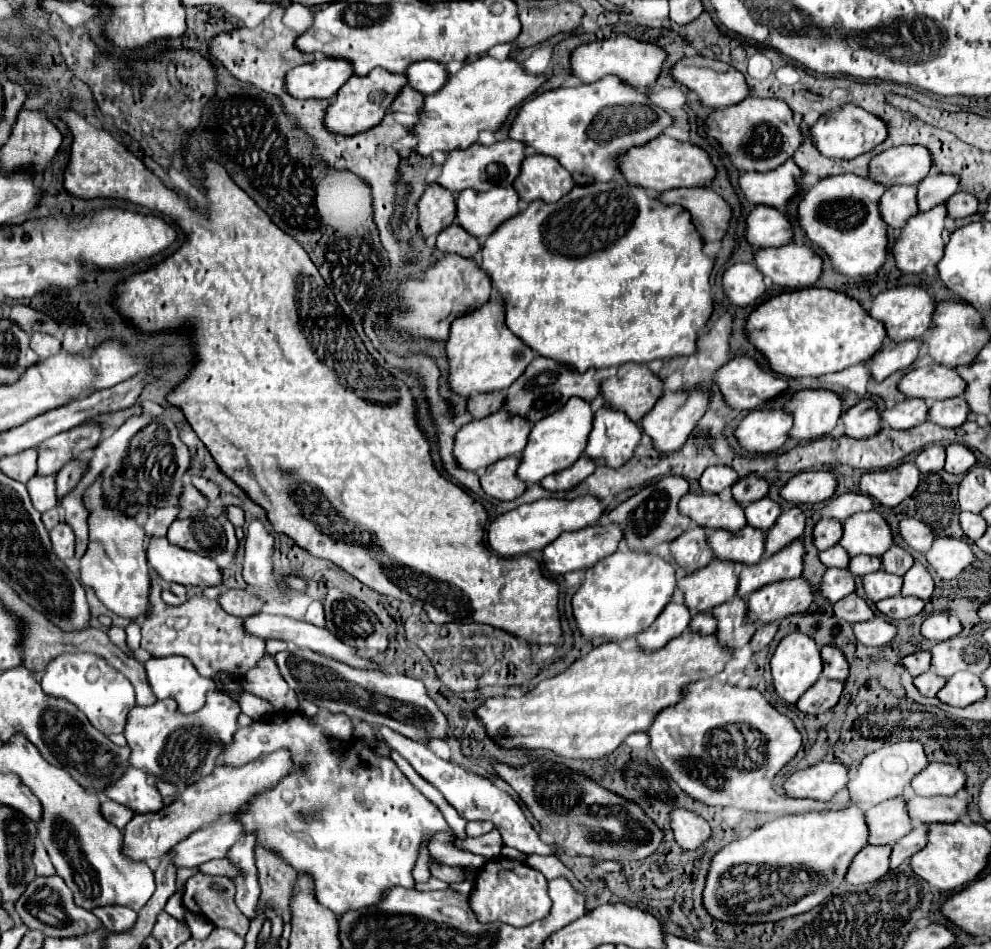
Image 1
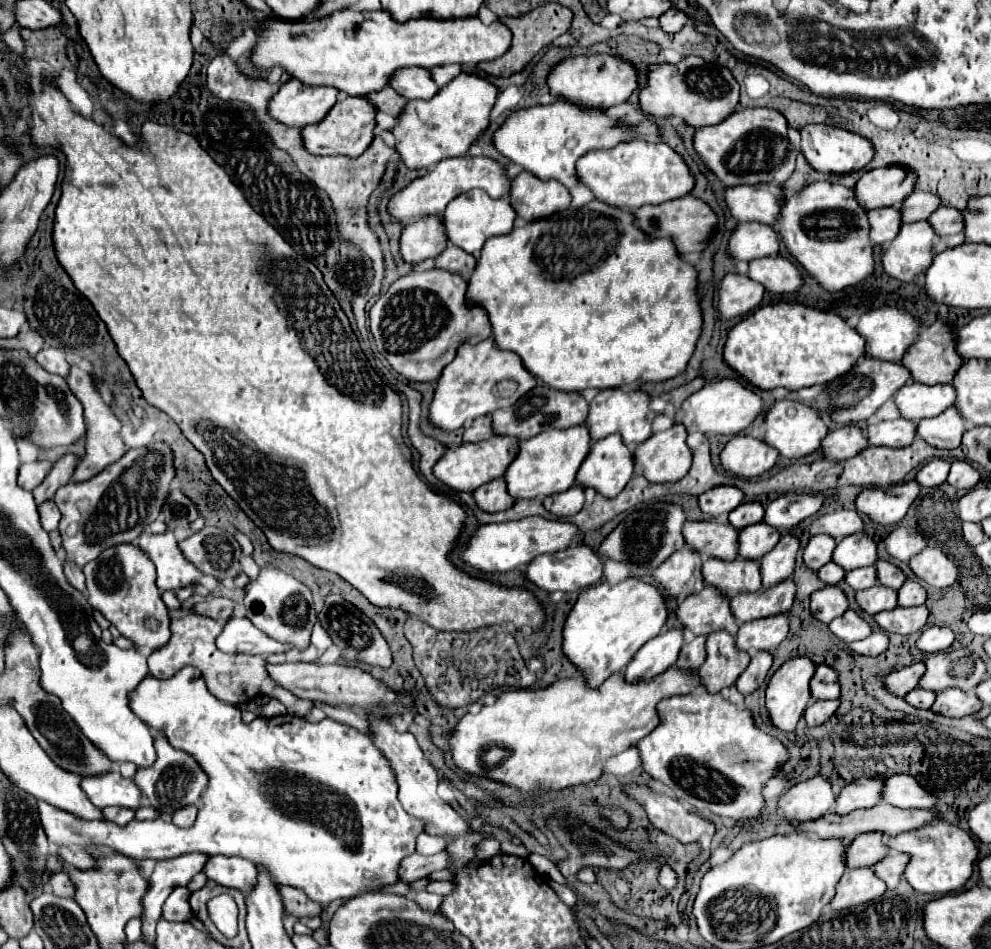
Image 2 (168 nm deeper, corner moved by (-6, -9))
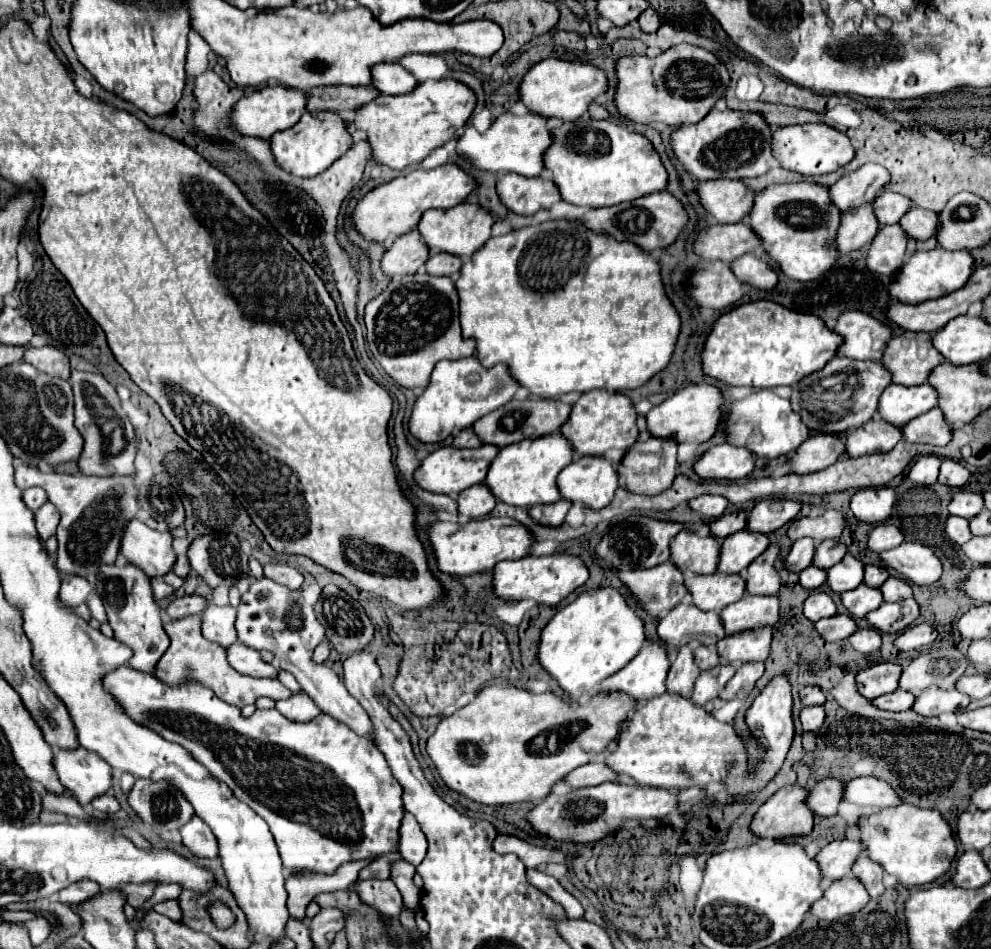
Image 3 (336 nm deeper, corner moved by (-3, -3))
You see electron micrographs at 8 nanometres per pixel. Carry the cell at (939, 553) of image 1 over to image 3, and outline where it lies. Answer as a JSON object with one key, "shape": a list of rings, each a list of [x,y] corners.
{"shape":[[[902,542],[898,548],[882,552],[880,558],[906,580],[930,586],[942,576],[942,562],[932,548],[918,542]]]}

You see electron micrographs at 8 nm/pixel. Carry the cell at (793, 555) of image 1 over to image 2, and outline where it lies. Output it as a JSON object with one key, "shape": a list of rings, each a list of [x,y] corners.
{"shape":[[[785,580],[767,592],[741,592],[731,598],[731,612],[739,624],[785,614],[795,598],[795,584]]]}

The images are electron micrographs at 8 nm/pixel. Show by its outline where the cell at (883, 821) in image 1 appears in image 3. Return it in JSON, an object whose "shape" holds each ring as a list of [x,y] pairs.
{"shape":[[[844,838],[826,844],[818,852],[816,862],[820,864],[820,870],[824,872],[826,880],[838,880],[852,874],[852,866],[862,852],[864,852],[864,844],[860,840]]]}

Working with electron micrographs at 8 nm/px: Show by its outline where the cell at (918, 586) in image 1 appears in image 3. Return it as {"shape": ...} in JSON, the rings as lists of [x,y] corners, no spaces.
{"shape":[[[890,576],[880,586],[880,592],[882,592],[882,596],[884,596],[886,602],[900,602],[900,600],[910,598],[914,594],[912,588],[910,588],[910,584],[904,578],[898,578],[898,576]]]}

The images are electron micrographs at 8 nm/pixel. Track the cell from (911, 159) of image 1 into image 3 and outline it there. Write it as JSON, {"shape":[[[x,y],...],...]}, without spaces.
{"shape":[[[864,164],[862,168],[848,172],[834,186],[830,186],[830,198],[842,212],[858,208],[876,200],[888,184],[888,178],[890,176],[884,166]]]}

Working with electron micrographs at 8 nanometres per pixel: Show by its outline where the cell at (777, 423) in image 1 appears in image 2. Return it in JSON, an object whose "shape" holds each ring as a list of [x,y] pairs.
{"shape":[[[735,436],[723,448],[719,462],[733,476],[757,478],[773,468],[777,456],[779,454],[775,452],[775,448],[767,448],[767,444],[757,438]]]}

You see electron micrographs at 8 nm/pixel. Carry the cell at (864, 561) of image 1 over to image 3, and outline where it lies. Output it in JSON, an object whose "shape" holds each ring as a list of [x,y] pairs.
{"shape":[[[848,554],[836,566],[828,568],[828,580],[826,582],[828,582],[832,592],[842,594],[846,590],[852,590],[852,588],[860,586],[862,580],[864,580],[864,562],[860,562],[852,554]]]}

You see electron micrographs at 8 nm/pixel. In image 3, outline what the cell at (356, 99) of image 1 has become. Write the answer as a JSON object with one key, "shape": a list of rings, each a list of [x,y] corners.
{"shape":[[[318,110],[318,112],[304,112],[302,120],[272,136],[272,152],[278,160],[278,164],[294,174],[294,176],[304,176],[304,178],[312,178],[320,172],[324,172],[336,158],[340,158],[346,150],[350,150],[354,146],[354,140],[346,128],[346,120],[340,118],[338,114],[332,114],[330,110]]]}

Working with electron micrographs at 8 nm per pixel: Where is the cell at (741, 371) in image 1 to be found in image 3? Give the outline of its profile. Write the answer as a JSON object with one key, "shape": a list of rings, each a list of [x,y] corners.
{"shape":[[[690,384],[684,390],[676,392],[672,398],[664,400],[662,404],[654,406],[648,416],[648,430],[652,436],[658,438],[674,438],[680,442],[706,442],[716,434],[720,426],[720,418],[724,418],[724,396],[722,392],[712,384]]]}

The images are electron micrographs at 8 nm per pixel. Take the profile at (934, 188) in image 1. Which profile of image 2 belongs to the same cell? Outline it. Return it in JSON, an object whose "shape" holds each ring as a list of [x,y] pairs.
{"shape":[[[911,192],[907,200],[901,202],[901,220],[903,222],[917,222],[925,220],[937,206],[941,206],[941,200],[937,196],[931,196],[929,192]]]}

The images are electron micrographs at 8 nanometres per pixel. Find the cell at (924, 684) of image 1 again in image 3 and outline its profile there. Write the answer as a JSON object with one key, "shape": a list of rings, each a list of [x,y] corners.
{"shape":[[[894,690],[892,694],[884,694],[880,698],[874,700],[874,706],[882,708],[882,710],[894,710],[894,712],[902,712],[902,710],[910,710],[912,702],[916,700],[914,694],[908,694],[906,690]]]}

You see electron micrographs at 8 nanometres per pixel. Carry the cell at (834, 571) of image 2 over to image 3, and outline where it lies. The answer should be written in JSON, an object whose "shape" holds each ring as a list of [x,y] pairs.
{"shape":[[[808,566],[802,574],[800,574],[800,584],[808,590],[816,590],[820,588],[828,578],[828,572],[826,570],[820,570],[816,566]]]}

